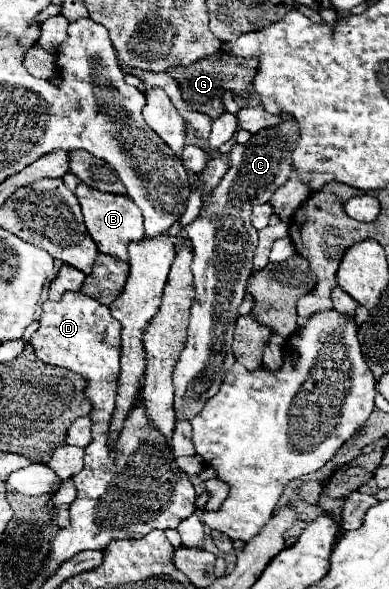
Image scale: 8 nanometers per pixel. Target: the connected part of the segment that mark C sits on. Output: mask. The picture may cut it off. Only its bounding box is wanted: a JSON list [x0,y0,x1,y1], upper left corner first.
[174,116,298,420]

